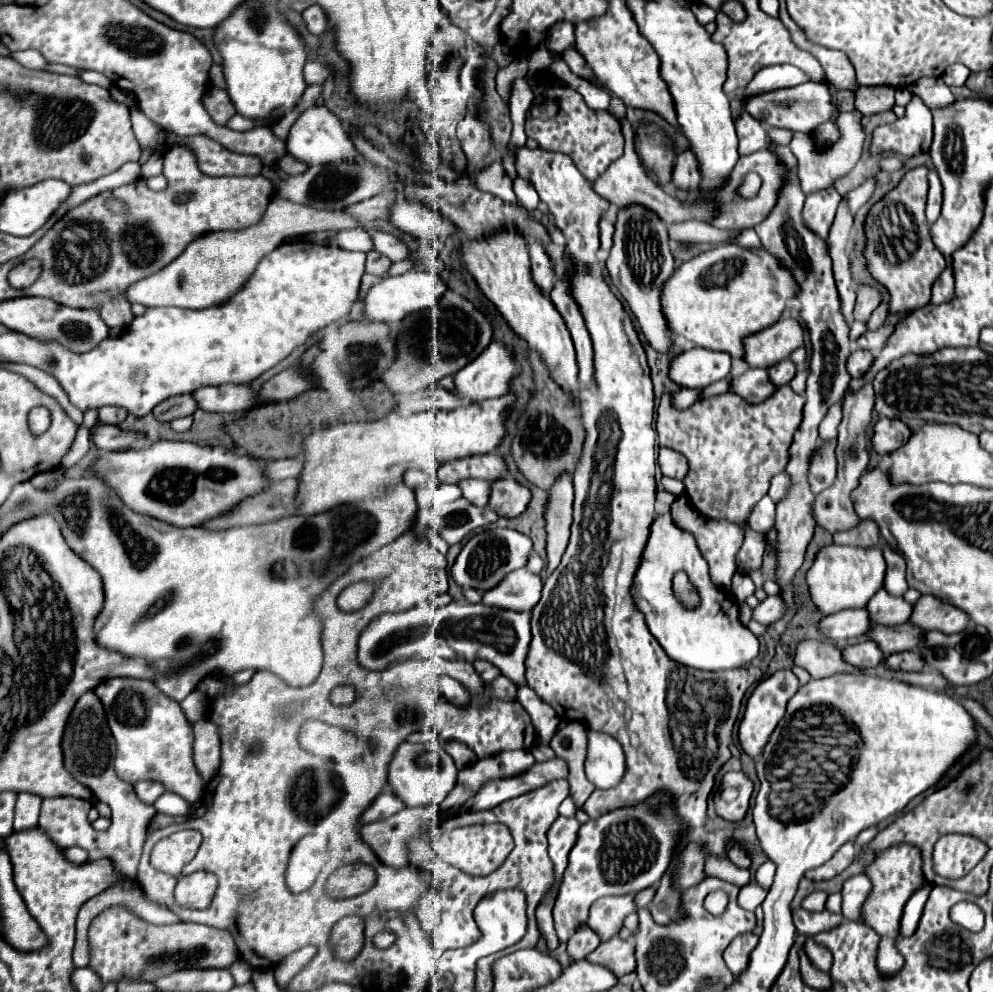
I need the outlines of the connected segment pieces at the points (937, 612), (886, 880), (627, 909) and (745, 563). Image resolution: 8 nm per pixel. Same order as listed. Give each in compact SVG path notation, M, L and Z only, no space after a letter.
M920 596L920 600L914 604L910 622L926 630L940 630L946 634L954 634L962 632L970 622L970 618L964 610L948 602L942 602L934 596Z
M908 844L892 846L884 852L880 852L874 862L866 870L868 878L872 880L872 892L870 898L864 904L864 918L866 924L874 930L880 932L880 944L878 944L878 954L876 954L876 968L880 968L880 976L896 976L900 968L904 966L904 956L900 956L896 948L896 938L900 934L900 918L904 904L912 896L914 890L924 884L924 874L922 874L922 858L920 850Z
M634 894L606 896L592 904L590 918L586 924L600 936L600 942L608 942L622 930L624 918L632 912L636 912Z
M746 528L746 538L744 544L736 556L738 562L738 570L750 572L750 570L758 570L762 564L762 556L764 556L764 536L760 536L758 532Z

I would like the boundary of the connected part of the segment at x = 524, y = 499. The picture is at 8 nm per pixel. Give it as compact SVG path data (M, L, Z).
M506 476L492 484L490 494L490 508L504 518L516 518L522 512L526 512L528 504L532 500L532 492L528 486L516 482L514 478Z

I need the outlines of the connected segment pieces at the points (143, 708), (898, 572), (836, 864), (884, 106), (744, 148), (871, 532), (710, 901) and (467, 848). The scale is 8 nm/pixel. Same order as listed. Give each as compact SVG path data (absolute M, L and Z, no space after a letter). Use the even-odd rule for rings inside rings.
M108 678L100 686L96 686L94 692L100 698L100 702L104 704L108 726L116 740L118 754L116 754L114 766L116 766L118 776L128 784L136 784L140 780L160 782L166 786L168 792L176 792L182 798L186 798L186 802L196 804L204 792L206 782L200 778L200 774L196 772L196 768L192 764L192 724L186 720L180 704L174 702L172 698L164 696L156 688L154 682L136 680L136 678Z
M882 544L882 554L884 554L884 560L888 564L884 588L892 596L904 596L904 592L908 590L908 582L906 582L906 562L904 562L904 558L896 550L892 550L888 544Z
M846 842L844 846L840 846L840 850L826 862L826 864L822 864L820 868L816 868L816 870L810 870L810 872L806 872L804 876L806 878L810 878L810 880L814 880L814 882L824 882L824 880L830 880L830 878L834 878L834 876L838 876L844 868L848 868L850 864L852 864L852 860L854 860L854 846L850 844L850 842Z
M878 86L878 94L864 94L864 114L878 114L892 108L894 88Z
M742 112L736 120L734 120L738 138L740 138L740 154L752 154L758 152L762 148L768 146L768 136L766 136L766 128L752 116L748 116L748 112Z
M862 520L862 524L852 530L836 532L834 542L842 544L842 546L860 546L860 548L878 546L878 542L880 542L878 526L872 520Z
M718 890L718 892L712 892L712 894L706 898L704 906L706 906L706 910L712 912L712 914L722 914L724 908L726 908L726 900L728 900L728 896Z
M497 823L497 826L476 824L468 828L456 828L452 832L438 834L436 840L432 842L432 848L436 850L438 856L444 856L446 864L464 868L466 874L486 874L488 876L506 860L508 852L514 848L514 842L512 842L508 828L501 823Z

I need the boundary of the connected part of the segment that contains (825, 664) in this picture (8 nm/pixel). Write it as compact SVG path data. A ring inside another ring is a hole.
M802 640L796 646L794 664L808 670L812 678L826 678L838 672L864 672L860 666L852 666L842 660L842 650L828 642Z

